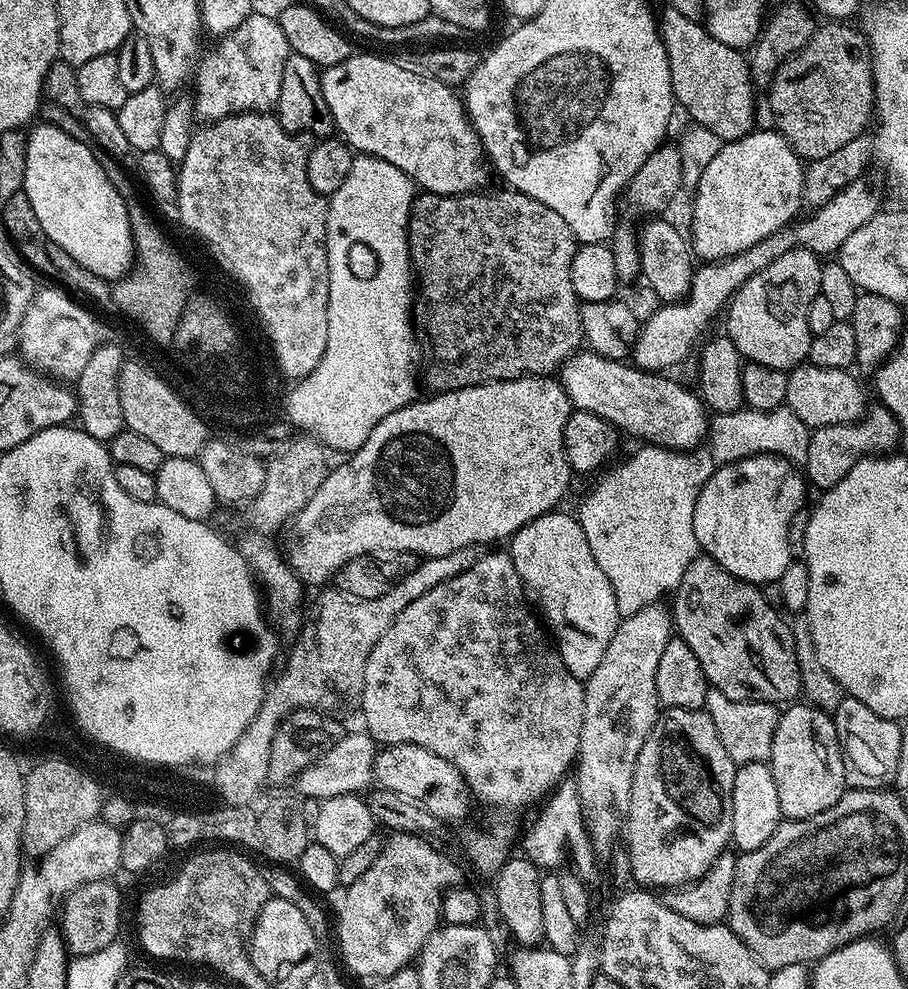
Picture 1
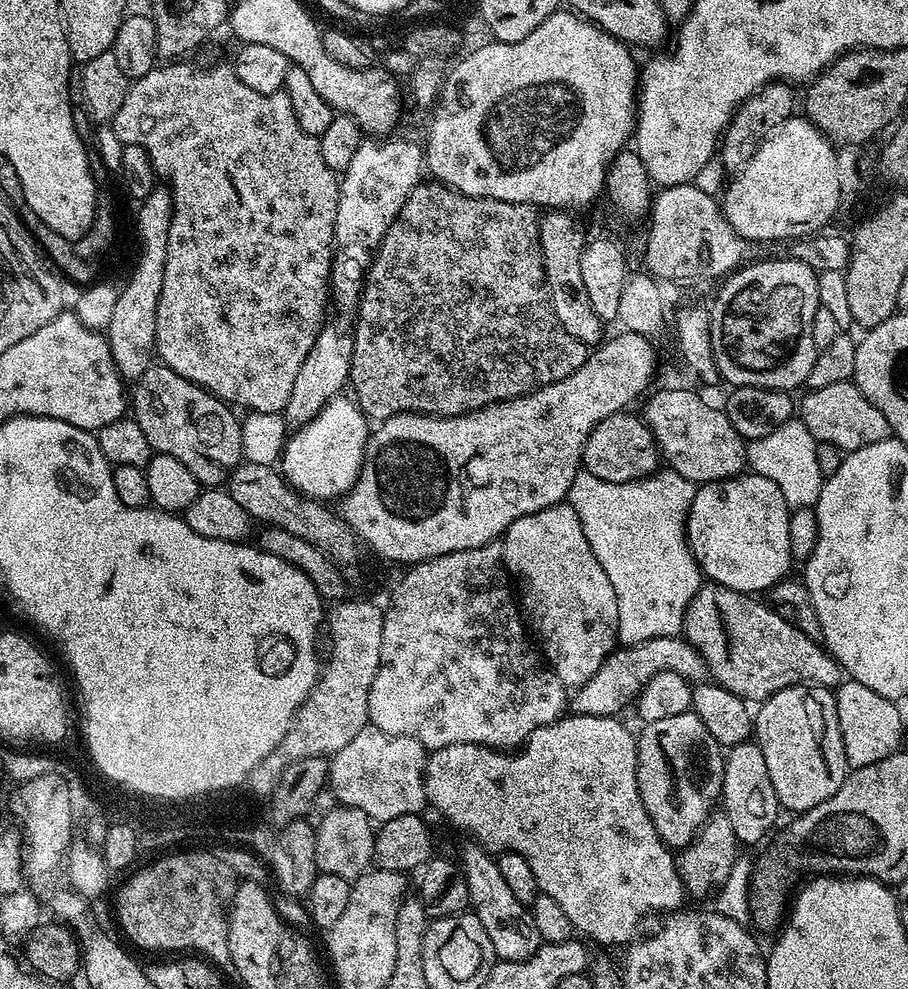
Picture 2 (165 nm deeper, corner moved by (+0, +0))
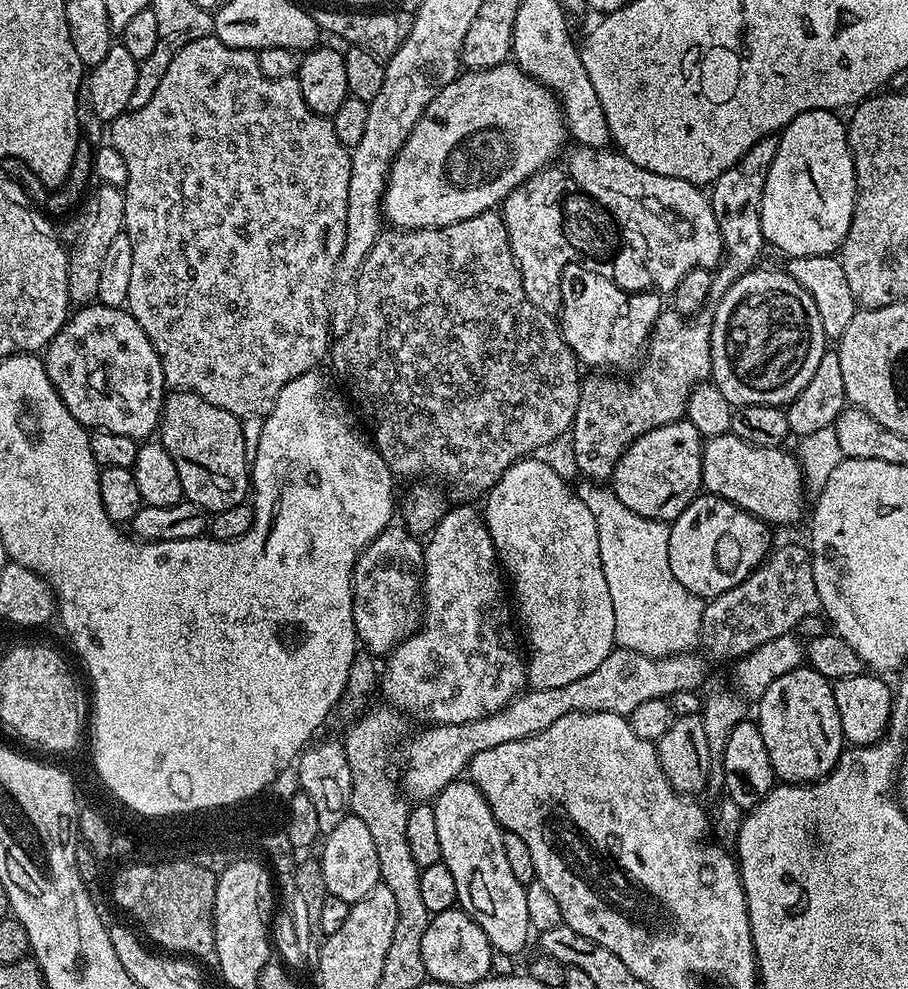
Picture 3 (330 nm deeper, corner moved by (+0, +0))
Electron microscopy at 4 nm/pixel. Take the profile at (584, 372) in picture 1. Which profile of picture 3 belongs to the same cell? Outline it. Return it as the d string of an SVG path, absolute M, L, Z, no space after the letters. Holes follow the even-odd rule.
M734 435L709 436L704 442L704 453L702 462L702 488L705 493L713 496L721 496L730 502L734 502L742 510L746 510L752 516L757 516L769 526L775 524L796 524L800 515L805 515L804 496L804 475L800 469L800 462L791 451L783 452L783 447L763 448L754 446L742 438Z

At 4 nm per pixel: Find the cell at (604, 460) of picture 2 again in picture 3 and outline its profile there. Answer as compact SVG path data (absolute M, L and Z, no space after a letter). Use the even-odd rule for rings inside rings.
M687 418L658 426L639 436L618 458L610 477L612 492L642 518L671 522L686 510L688 501L702 488L702 454L705 437Z

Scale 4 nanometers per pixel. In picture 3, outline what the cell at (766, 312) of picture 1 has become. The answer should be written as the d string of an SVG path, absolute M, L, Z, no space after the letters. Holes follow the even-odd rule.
M760 266L751 272L747 272L742 278L738 278L738 282L734 282L734 286L730 286L730 290L723 292L715 303L716 308L713 307L711 309L711 383L718 390L722 390L722 395L725 396L726 402L730 402L734 406L743 406L746 404L774 404L777 406L786 406L789 404L789 402L800 393L802 386L806 386L806 382L810 382L810 377L814 375L814 369L818 367L818 362L822 362L822 354L826 350L826 337L822 330L822 321L818 318L818 310L814 307L814 298L810 298L810 294L806 294L806 290L802 290L802 286L798 286L798 282L794 282L794 278L790 278L787 271L780 270L780 272L767 272L767 270L764 269L764 266Z

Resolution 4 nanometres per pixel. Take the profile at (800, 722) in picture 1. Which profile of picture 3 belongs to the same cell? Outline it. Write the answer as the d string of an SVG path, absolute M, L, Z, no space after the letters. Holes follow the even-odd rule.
M801 666L774 678L758 701L762 742L770 754L770 766L777 781L786 784L810 784L829 776L846 747L838 706L832 693L833 681L814 669Z

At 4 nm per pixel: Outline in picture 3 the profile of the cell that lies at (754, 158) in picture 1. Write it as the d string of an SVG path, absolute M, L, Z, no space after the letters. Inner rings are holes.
M823 108L822 110L810 110L798 114L798 118L794 118L779 133L778 154L774 158L774 162L770 166L770 174L766 174L766 186L762 190L762 206L760 214L762 216L762 234L765 241L769 245L772 244L780 252L785 252L785 257L809 256L810 254L822 254L823 256L831 256L839 253L840 245L844 243L846 234L850 230L850 222L854 214L854 202L856 201L856 167L854 166L854 158L850 154L850 146L848 145L848 129L843 119L839 120L835 111Z

